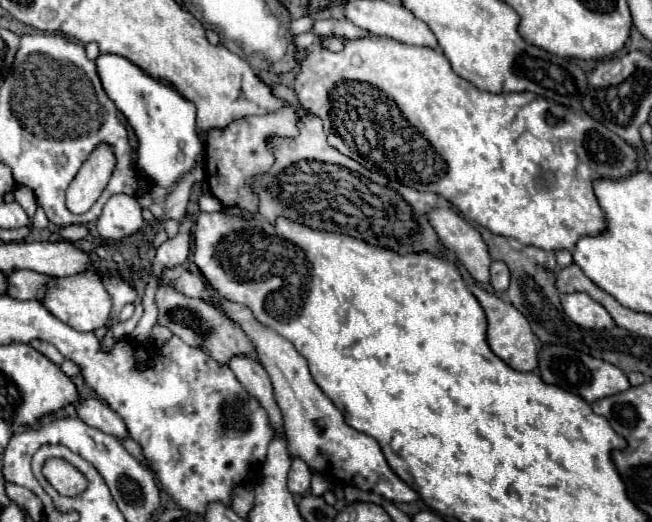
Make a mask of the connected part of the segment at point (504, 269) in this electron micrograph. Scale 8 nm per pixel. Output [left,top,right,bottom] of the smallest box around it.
[491,261,511,291]

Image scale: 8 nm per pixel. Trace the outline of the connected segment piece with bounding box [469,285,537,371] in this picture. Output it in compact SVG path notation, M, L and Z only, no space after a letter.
M469 285L469 289L477 297L477 301L481 303L481 307L487 315L487 323L489 323L487 341L489 341L489 347L493 349L493 353L517 371L535 371L537 369L537 341L535 341L535 335L529 327L529 321L525 319L525 315L521 315L521 311L517 311L511 303L499 299L495 293L479 289L477 285Z

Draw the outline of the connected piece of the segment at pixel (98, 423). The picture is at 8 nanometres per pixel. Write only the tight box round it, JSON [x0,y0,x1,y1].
[77,399,129,439]

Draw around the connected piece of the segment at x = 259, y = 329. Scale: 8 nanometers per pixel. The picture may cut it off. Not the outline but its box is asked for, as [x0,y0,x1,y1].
[159,265,417,503]

